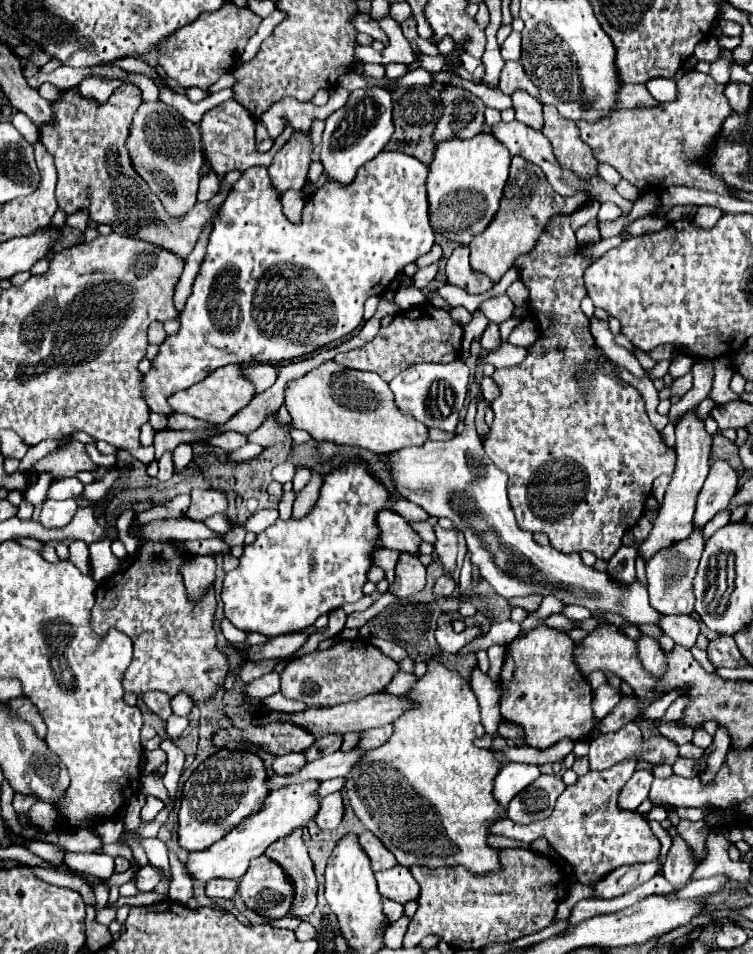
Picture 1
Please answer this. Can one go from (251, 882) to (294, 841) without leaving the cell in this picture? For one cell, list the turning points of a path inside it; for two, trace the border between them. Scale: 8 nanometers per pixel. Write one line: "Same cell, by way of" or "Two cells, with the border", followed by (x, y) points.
Two cells, with the border (265, 854), (270, 859), (276, 861), (278, 865), (281, 865), (288, 875), (291, 875), (290, 879), (293, 879), (294, 882), (295, 896)

